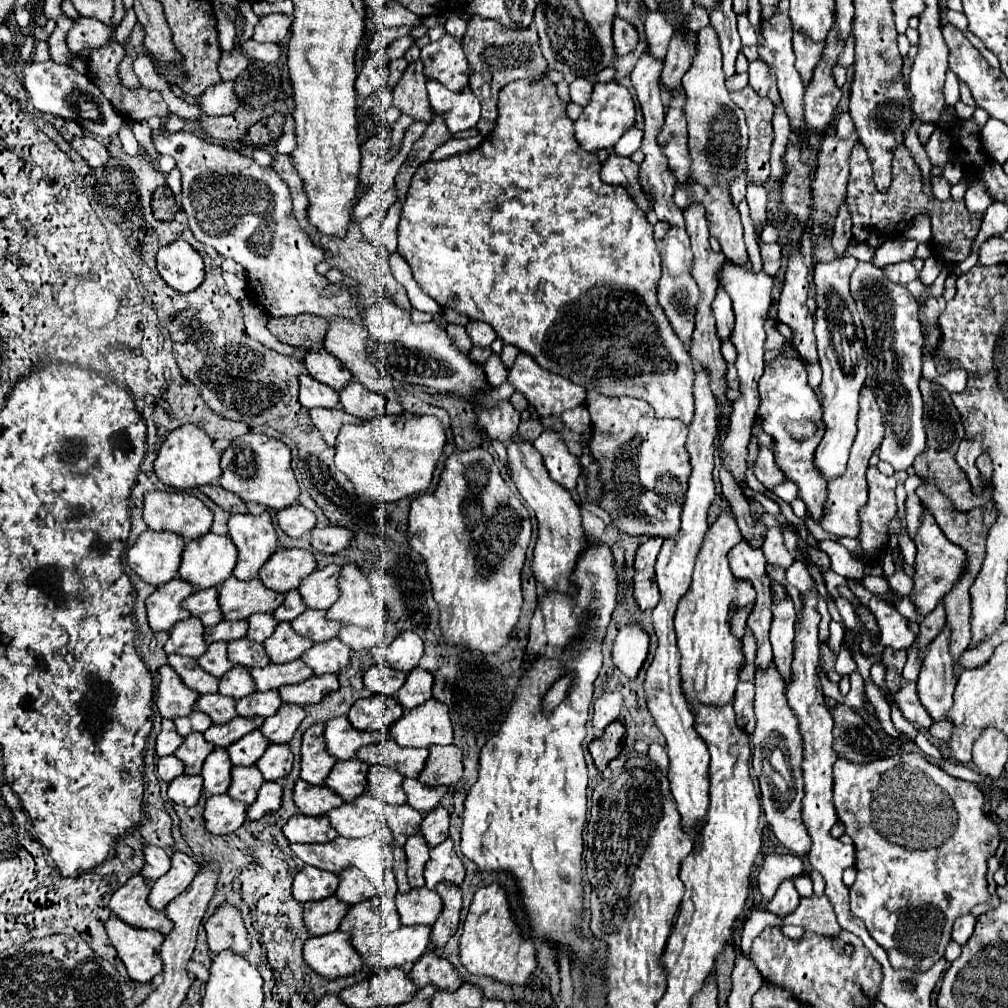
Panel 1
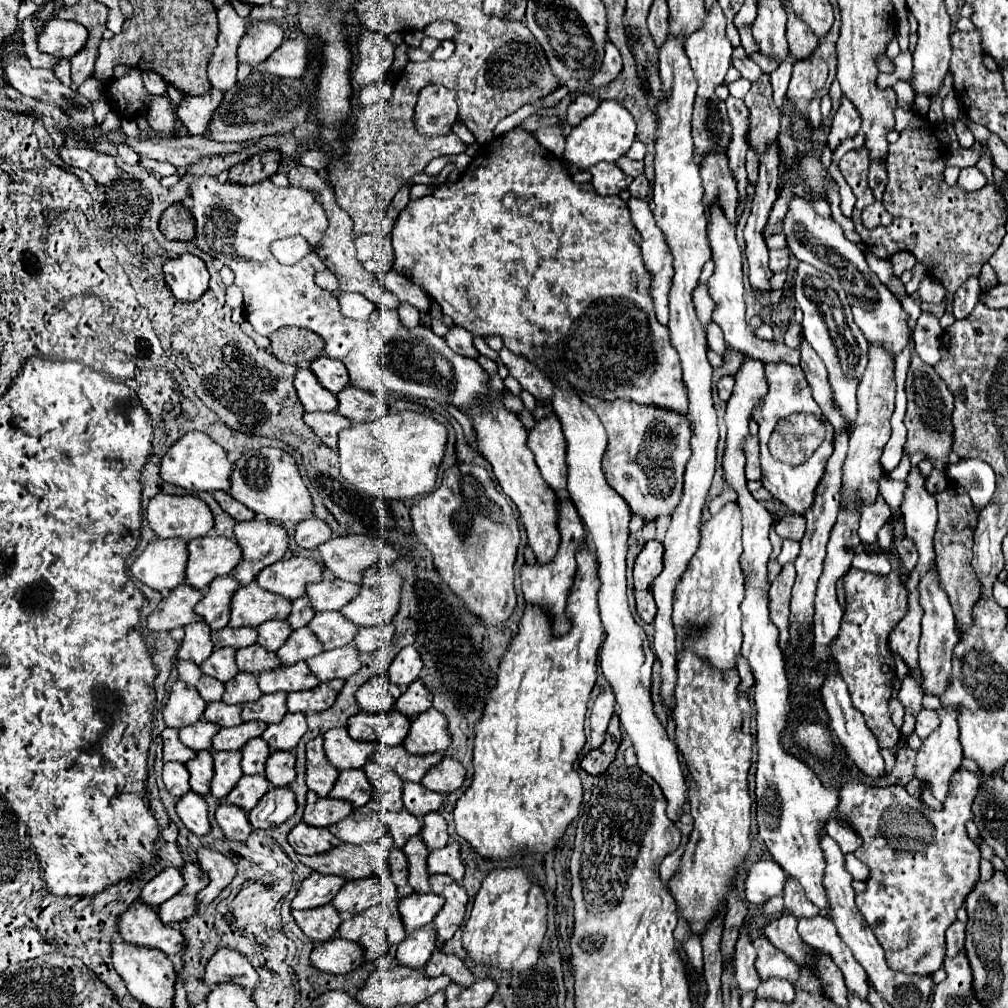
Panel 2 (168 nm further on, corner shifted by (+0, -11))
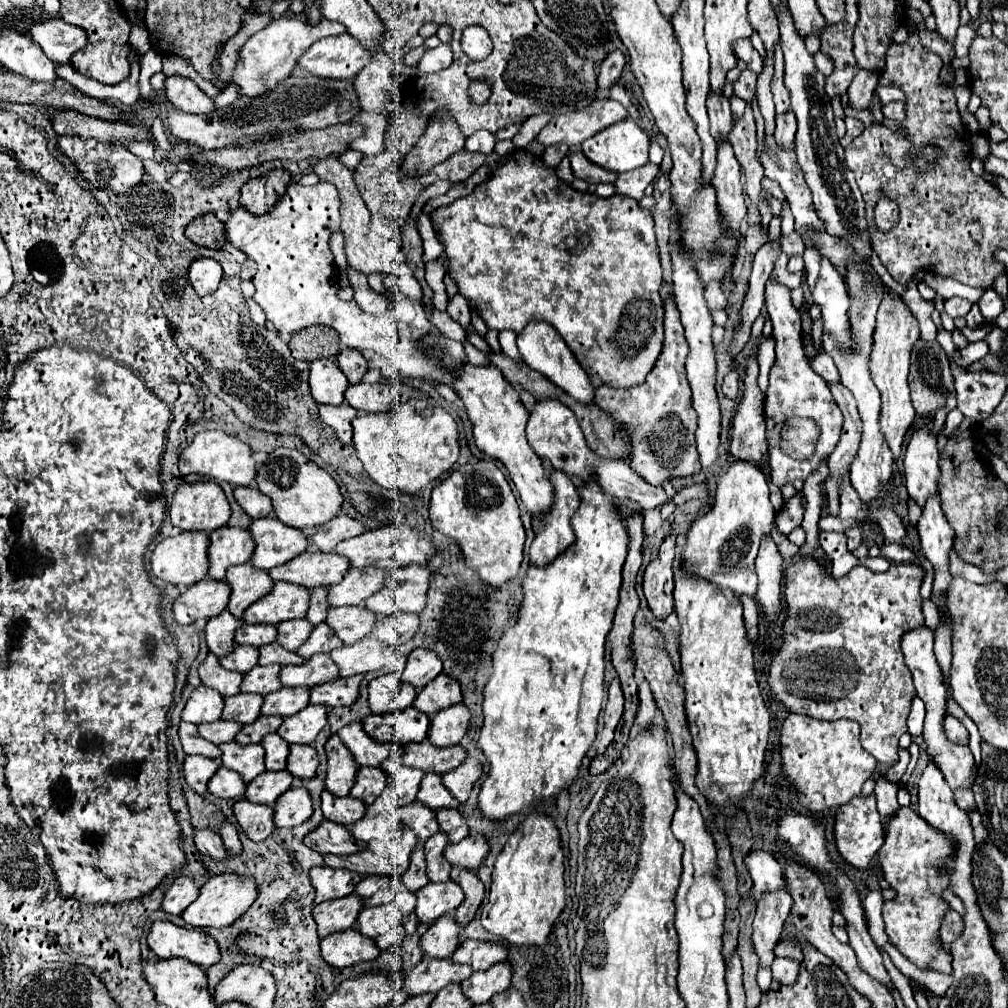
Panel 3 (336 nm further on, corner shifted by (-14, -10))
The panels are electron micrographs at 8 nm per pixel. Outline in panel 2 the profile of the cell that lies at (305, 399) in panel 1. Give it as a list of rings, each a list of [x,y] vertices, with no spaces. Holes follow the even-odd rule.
[[[299,368],[293,382],[299,400],[305,412],[333,412],[337,408],[337,398],[329,390],[325,390],[315,374],[309,368]]]

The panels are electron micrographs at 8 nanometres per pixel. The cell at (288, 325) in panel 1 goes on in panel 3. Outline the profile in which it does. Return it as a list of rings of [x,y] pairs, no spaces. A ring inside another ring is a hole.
[[[313,325],[293,333],[289,341],[289,349],[295,359],[309,363],[321,357],[335,357],[341,351],[339,333],[325,325]]]

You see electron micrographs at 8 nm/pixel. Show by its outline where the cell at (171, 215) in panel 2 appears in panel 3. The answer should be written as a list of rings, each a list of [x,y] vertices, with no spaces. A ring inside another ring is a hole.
[[[207,213],[207,217],[199,217],[187,225],[185,235],[189,241],[209,247],[209,249],[221,249],[227,239],[225,239],[225,225],[213,215]]]

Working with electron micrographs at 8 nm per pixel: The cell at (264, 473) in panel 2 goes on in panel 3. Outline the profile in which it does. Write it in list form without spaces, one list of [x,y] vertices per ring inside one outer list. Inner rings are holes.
[[[285,447],[275,449],[269,455],[269,461],[259,465],[255,483],[261,493],[271,497],[277,519],[289,527],[297,529],[321,527],[341,511],[343,495],[335,479],[325,469],[321,469],[313,461],[309,461],[301,451],[295,449],[285,449]]]

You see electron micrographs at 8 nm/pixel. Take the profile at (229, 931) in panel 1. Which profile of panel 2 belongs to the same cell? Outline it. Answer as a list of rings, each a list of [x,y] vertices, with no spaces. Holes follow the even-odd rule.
[[[221,946],[207,962],[205,984],[211,986],[221,982],[237,982],[245,988],[253,988],[257,984],[257,972],[241,952]]]

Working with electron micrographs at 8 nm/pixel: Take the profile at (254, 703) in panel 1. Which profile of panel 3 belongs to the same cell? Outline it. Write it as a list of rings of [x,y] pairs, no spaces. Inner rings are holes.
[[[283,687],[265,697],[261,715],[279,715],[289,717],[299,713],[309,705],[309,689],[307,687]]]

